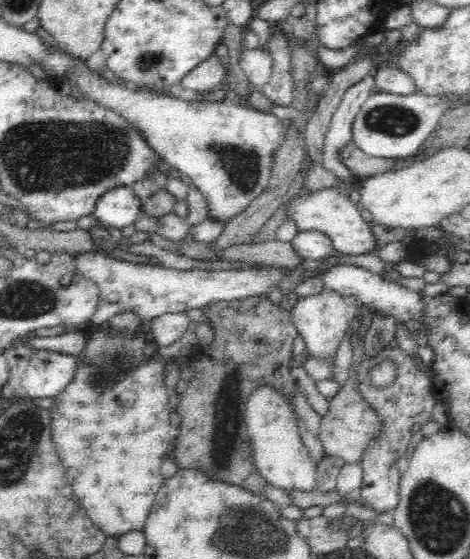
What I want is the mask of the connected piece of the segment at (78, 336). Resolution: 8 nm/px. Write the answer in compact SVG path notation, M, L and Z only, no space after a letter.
M69 330L63 334L52 337L36 337L36 339L24 339L27 347L44 349L67 355L80 355L87 343L87 335L84 332Z

